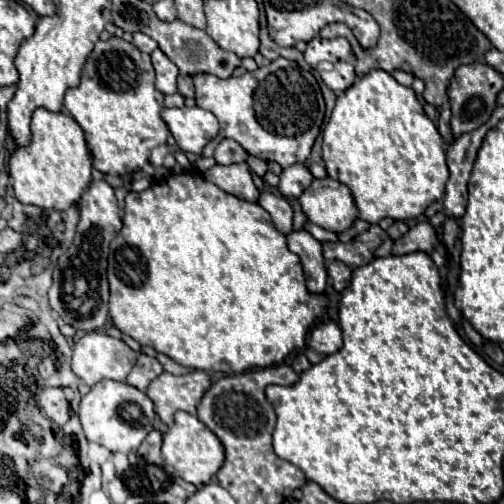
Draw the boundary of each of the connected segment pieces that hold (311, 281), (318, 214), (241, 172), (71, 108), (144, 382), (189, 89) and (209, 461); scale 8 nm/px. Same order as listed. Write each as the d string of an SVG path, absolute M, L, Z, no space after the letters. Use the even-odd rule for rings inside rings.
M306 230L290 232L286 240L288 240L288 250L300 256L308 292L322 294L326 286L326 278L328 278L324 268L324 258L322 258L322 244Z
M332 178L312 180L312 184L300 194L298 202L312 224L336 234L348 230L358 216L350 190Z
M216 164L214 168L206 170L202 174L208 182L216 184L224 192L242 198L246 202L256 202L258 200L258 188L252 182L252 174L248 170L248 164L230 164L230 166L220 166Z
M112 36L94 46L82 68L80 86L64 96L64 108L86 134L92 166L102 174L124 176L148 164L152 148L166 144L170 132L160 116L162 100L164 94L154 88L150 56L136 50L132 42Z
M140 354L138 360L136 360L136 366L132 368L132 372L128 374L126 378L126 384L138 388L138 390L146 390L148 384L160 376L164 370L162 370L162 364L156 360L156 358L150 358L146 354Z
M178 76L178 94L184 98L194 98L194 84L190 76Z
M176 412L174 424L168 426L162 440L162 458L170 470L174 470L182 480L192 482L194 486L208 484L224 462L224 446L196 416L188 412Z

